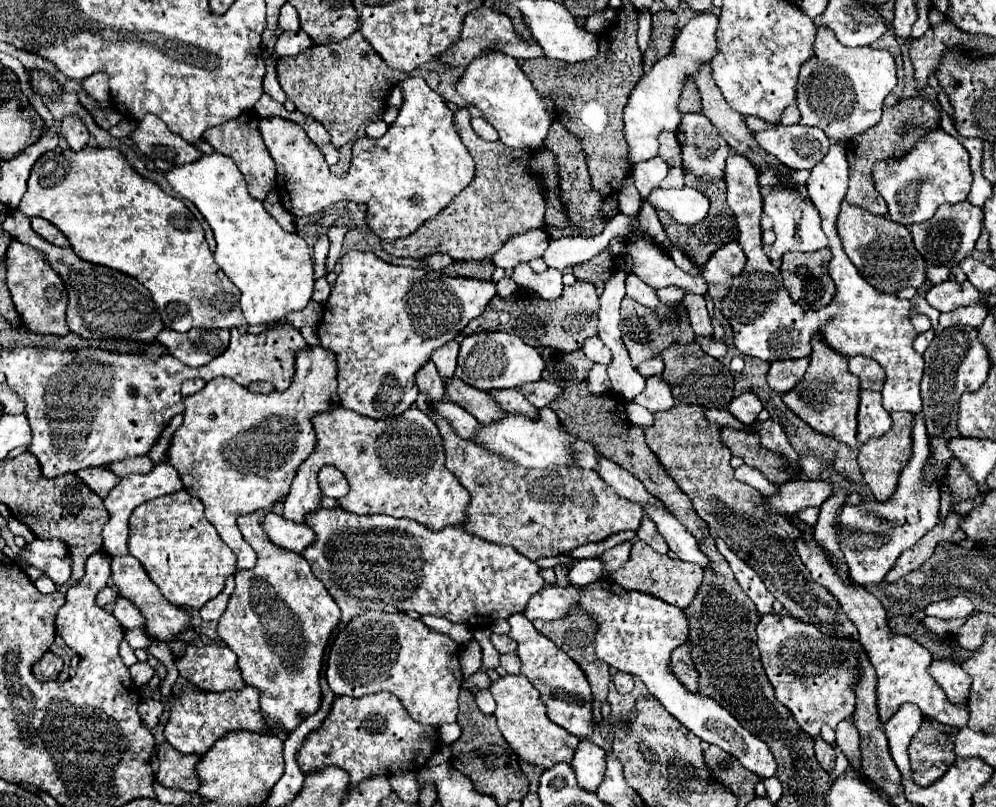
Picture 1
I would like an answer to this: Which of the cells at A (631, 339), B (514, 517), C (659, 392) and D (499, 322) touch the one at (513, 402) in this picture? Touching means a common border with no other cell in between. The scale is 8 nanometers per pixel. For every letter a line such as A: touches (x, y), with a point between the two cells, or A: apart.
A: apart
B: apart
C: apart
D: apart

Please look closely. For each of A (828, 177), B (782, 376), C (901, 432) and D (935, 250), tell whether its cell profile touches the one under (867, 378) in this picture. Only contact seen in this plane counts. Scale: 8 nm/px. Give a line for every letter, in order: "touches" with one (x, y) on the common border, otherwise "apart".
A: touches (877, 362)
B: apart
C: apart
D: apart

